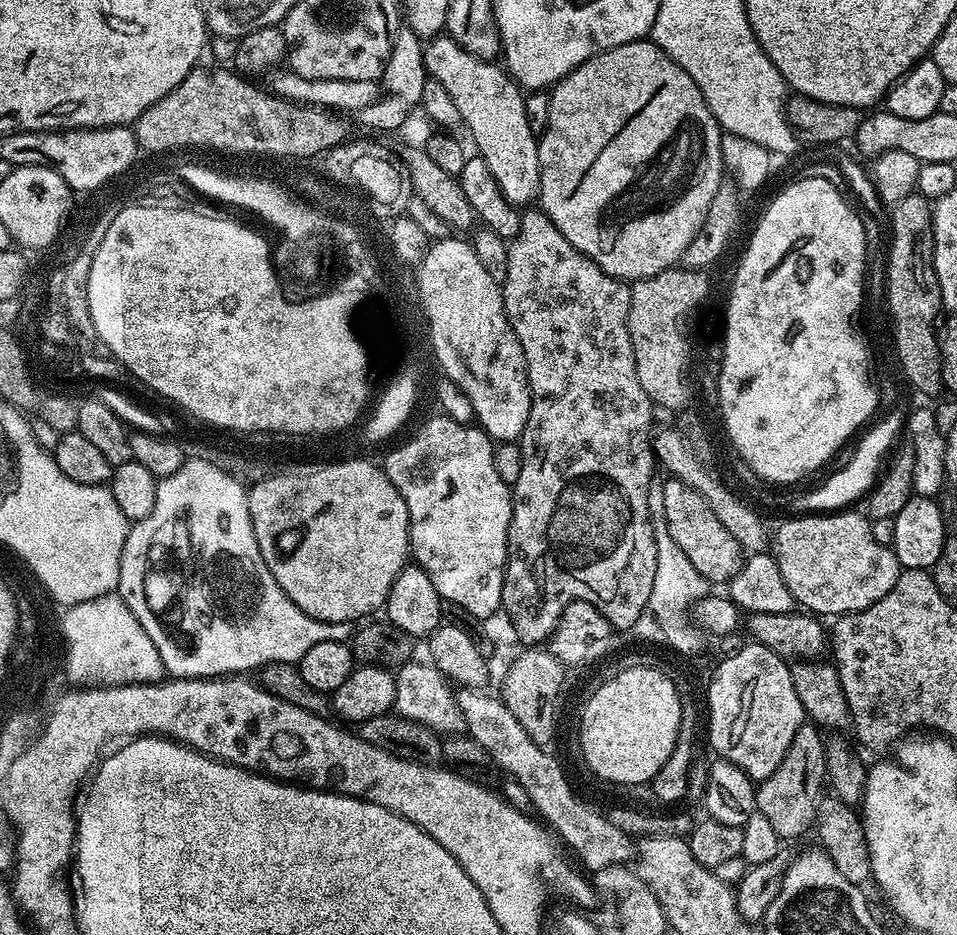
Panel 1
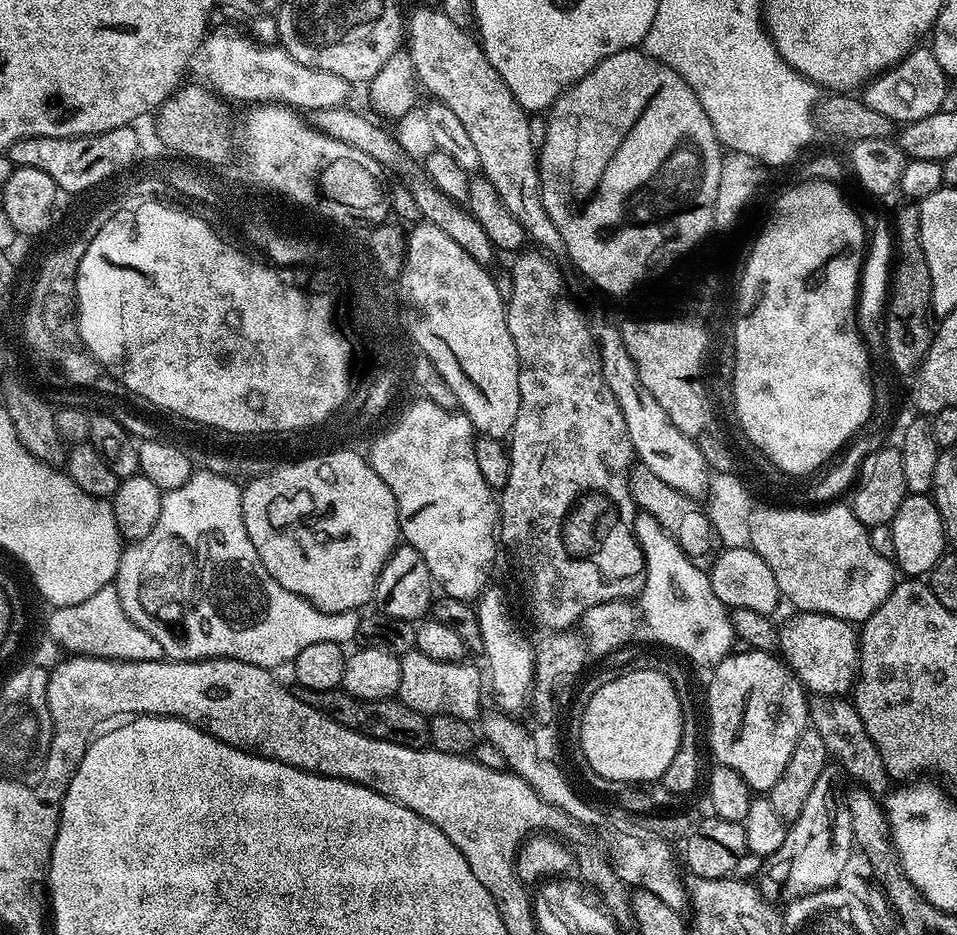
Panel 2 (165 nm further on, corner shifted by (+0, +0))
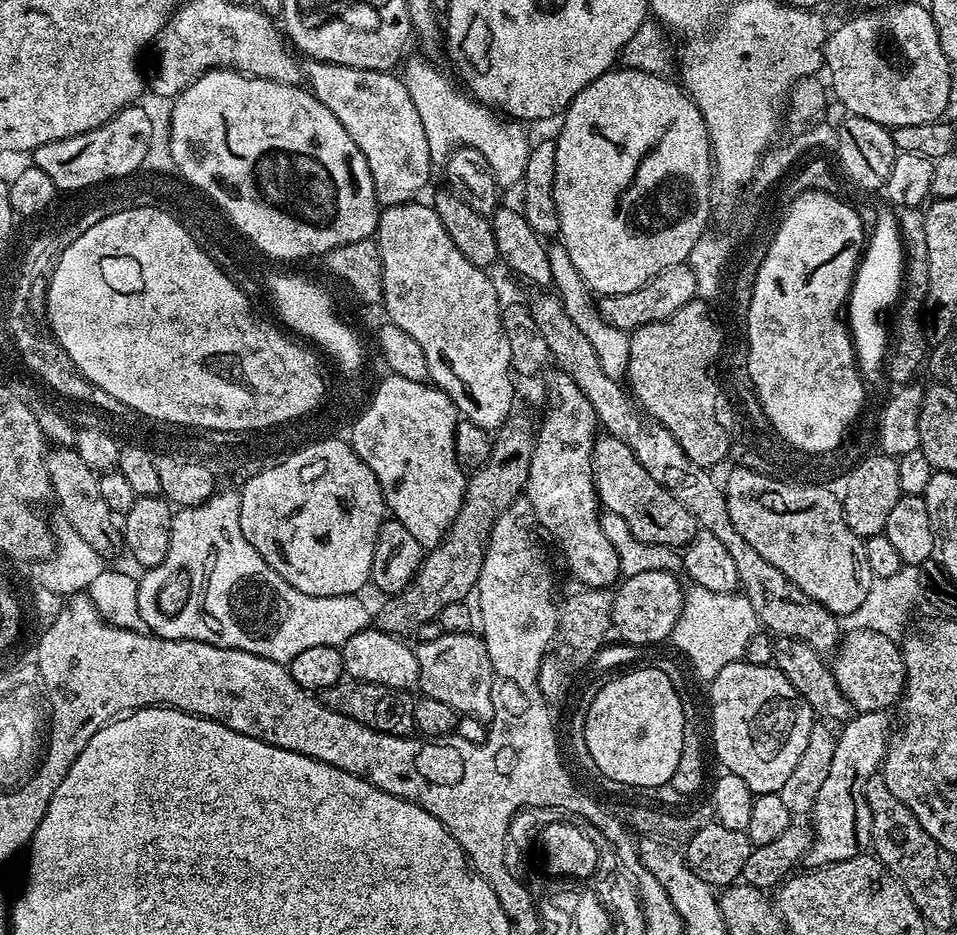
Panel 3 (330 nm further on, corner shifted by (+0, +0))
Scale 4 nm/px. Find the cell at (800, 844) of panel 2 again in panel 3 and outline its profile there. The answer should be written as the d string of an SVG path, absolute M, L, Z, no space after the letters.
M887 711L882 712L862 712L853 715L851 719L843 725L844 729L839 729L834 746L834 759L830 765L830 771L824 779L824 783L818 790L818 798L814 798L814 806L810 813L811 839L806 853L807 863L812 863L813 869L825 868L828 864L837 864L843 860L848 860L857 855L856 848L856 804L858 808L858 792L852 787L856 780L863 782L881 771L884 754L888 750L890 743L890 731L888 732Z

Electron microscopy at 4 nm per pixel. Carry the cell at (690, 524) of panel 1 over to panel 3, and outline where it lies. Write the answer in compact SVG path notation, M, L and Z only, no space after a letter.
M604 434L599 437L592 451L592 476L596 480L596 494L607 511L626 518L626 526L636 538L647 544L665 544L673 550L683 549L690 543L698 531L694 514L670 494L634 458L634 450L618 438Z

